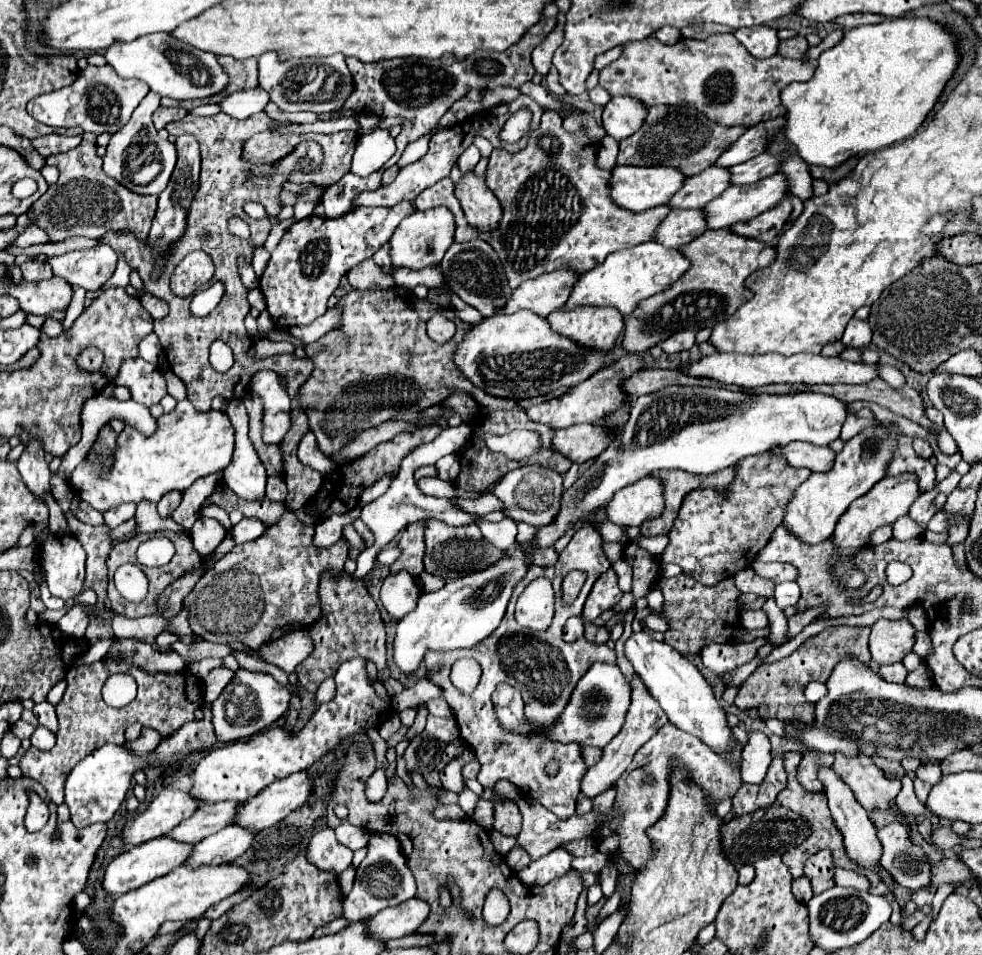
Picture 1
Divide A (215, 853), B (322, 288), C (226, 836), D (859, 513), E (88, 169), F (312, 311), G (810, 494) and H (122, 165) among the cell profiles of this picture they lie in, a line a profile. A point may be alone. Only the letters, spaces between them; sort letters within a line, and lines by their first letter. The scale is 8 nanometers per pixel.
A C
B F
D
E
G
H

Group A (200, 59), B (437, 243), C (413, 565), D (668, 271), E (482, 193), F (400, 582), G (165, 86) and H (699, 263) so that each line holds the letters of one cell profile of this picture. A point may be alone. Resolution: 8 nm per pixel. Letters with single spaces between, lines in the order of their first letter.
A G
B
C
D
E
F
H

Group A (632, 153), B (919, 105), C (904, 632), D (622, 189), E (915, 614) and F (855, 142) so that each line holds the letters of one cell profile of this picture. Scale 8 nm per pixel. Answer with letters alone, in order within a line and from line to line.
A
B F
C
D
E

